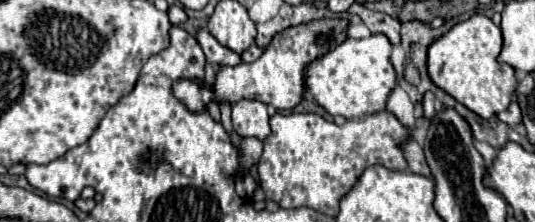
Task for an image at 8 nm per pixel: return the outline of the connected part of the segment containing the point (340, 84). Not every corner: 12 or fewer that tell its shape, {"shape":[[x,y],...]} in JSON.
{"shape":[[382,33],[306,65],[330,115],[382,111],[396,85]]}

